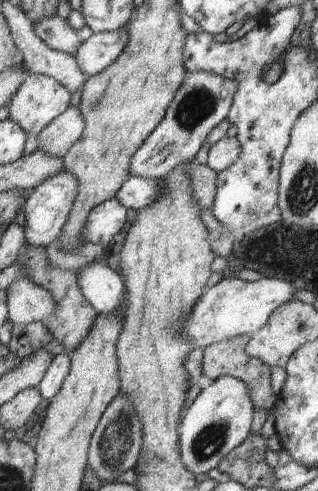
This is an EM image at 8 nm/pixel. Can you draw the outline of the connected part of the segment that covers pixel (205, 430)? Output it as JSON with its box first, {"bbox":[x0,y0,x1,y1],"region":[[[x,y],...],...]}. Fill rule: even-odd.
{"bbox":[177,376,254,475],"region":[[[232,376],[215,379],[192,401],[180,423],[180,429],[177,429],[184,467],[196,475],[218,467],[222,459],[250,435],[254,411],[250,389],[245,383]]]}

